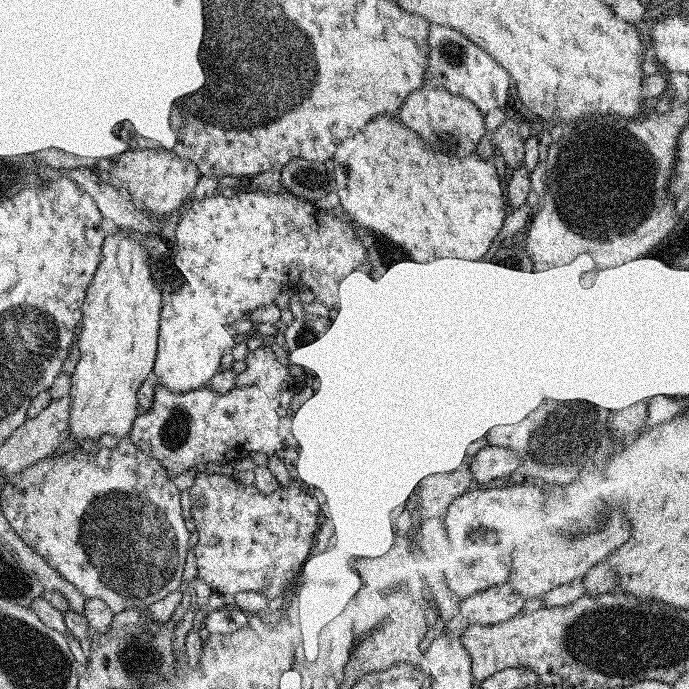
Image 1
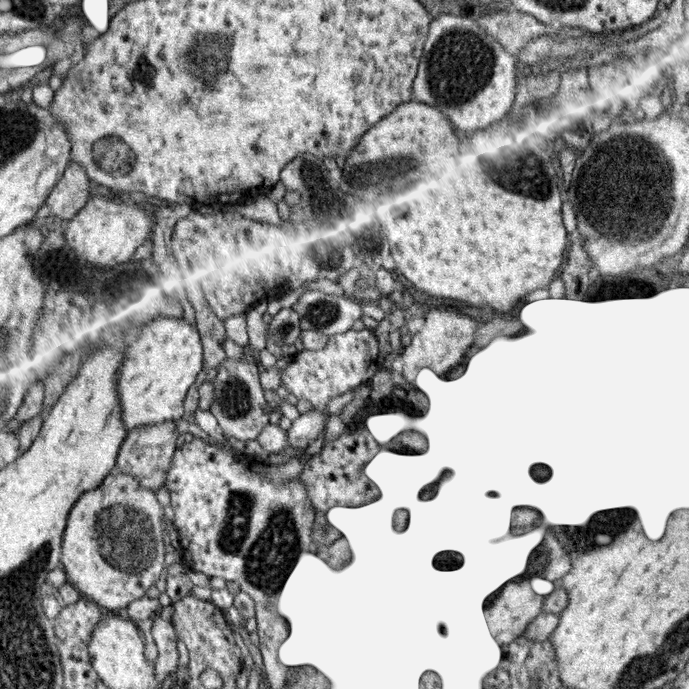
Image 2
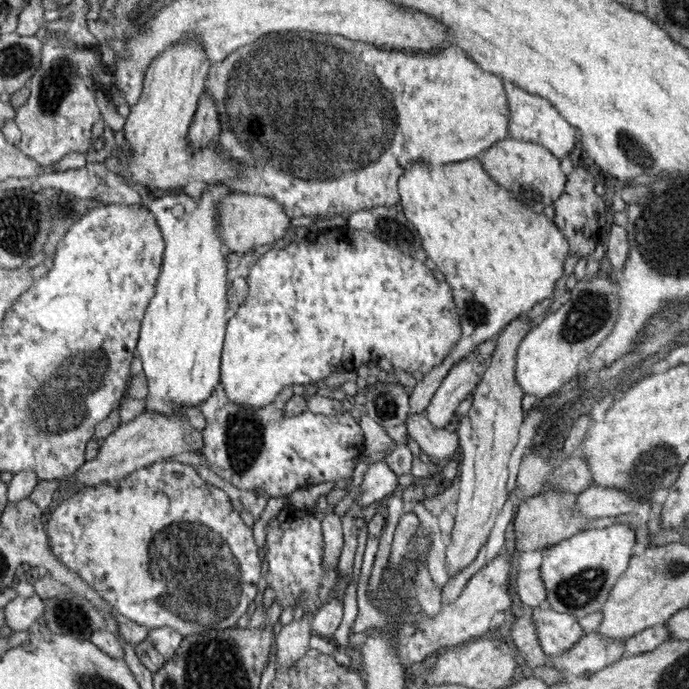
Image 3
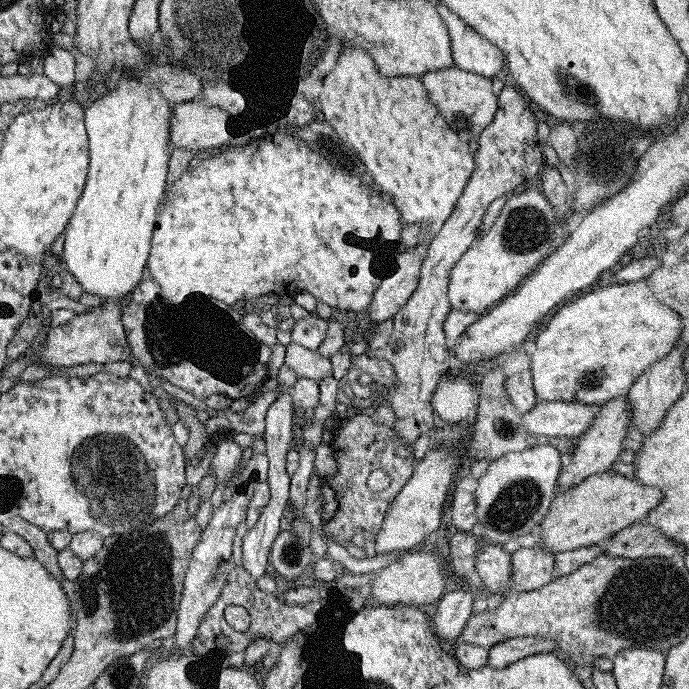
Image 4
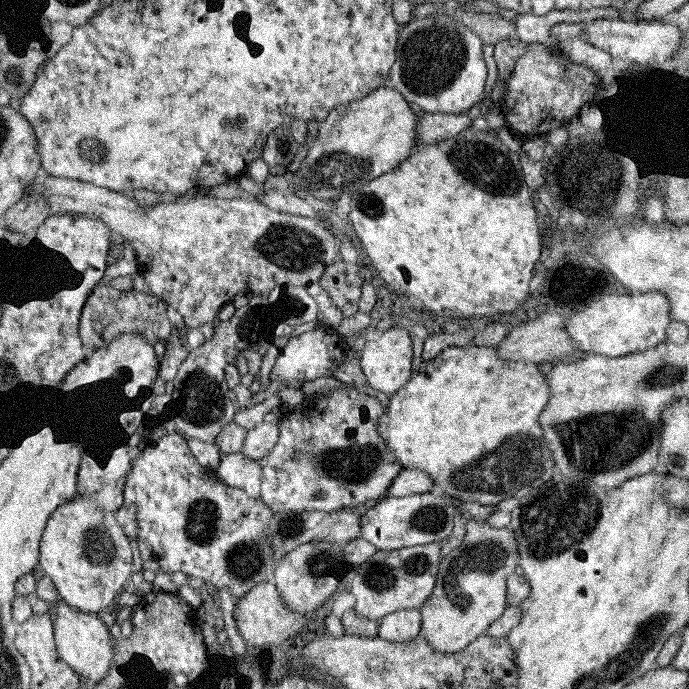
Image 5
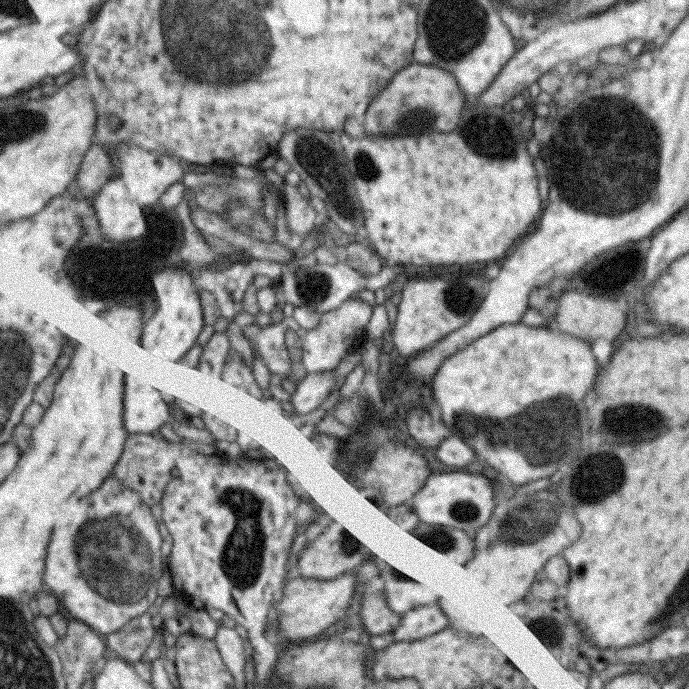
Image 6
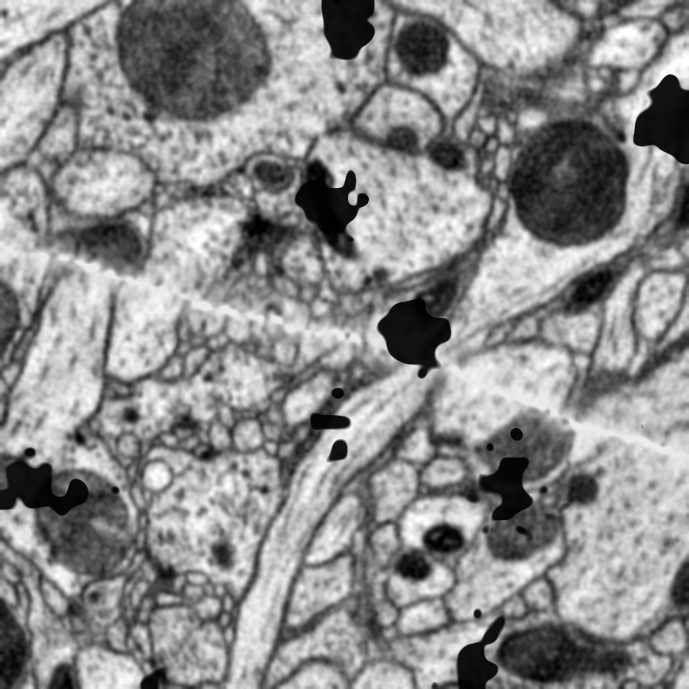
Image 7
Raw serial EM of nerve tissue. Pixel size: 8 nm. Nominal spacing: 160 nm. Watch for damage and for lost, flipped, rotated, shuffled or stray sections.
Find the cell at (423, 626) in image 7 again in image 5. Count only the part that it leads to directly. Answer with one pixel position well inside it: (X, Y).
(401, 626)

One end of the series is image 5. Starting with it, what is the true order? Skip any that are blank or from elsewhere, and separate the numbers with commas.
5, 2, 6, 7, 1, 3, 4

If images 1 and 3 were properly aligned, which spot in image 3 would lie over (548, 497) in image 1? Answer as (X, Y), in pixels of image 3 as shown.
(619, 541)

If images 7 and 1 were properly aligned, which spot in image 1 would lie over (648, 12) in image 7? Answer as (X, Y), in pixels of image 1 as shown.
(670, 7)

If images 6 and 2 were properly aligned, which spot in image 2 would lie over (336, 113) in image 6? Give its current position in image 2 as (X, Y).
(346, 153)

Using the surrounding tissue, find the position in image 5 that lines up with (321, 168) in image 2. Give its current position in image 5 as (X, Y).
(307, 159)

